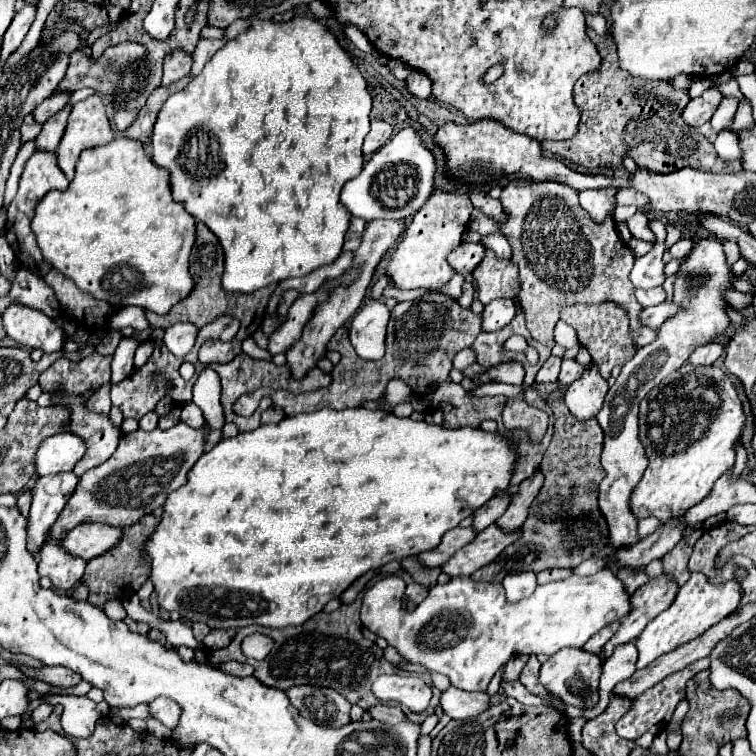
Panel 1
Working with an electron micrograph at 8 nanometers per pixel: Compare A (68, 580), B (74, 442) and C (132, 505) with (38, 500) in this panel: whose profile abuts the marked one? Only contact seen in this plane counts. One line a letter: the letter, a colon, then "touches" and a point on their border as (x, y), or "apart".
A: touches (39, 550)
B: touches (55, 473)
C: touches (61, 509)

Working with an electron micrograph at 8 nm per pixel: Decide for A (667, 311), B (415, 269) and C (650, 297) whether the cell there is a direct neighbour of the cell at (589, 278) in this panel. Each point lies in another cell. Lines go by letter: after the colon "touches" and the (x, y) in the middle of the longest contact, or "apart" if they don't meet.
A: touches (643, 323)
B: touches (469, 218)
C: touches (637, 299)

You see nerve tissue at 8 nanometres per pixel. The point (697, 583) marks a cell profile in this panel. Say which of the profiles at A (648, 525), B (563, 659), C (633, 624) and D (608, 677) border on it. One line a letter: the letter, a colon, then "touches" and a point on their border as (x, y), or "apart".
A: apart
B: apart
C: touches (658, 614)
D: touches (637, 655)

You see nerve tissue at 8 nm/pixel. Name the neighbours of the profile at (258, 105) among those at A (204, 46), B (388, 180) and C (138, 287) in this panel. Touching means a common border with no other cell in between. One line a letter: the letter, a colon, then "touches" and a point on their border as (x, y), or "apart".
A: touches (209, 60)
B: touches (344, 186)
C: touches (171, 189)

